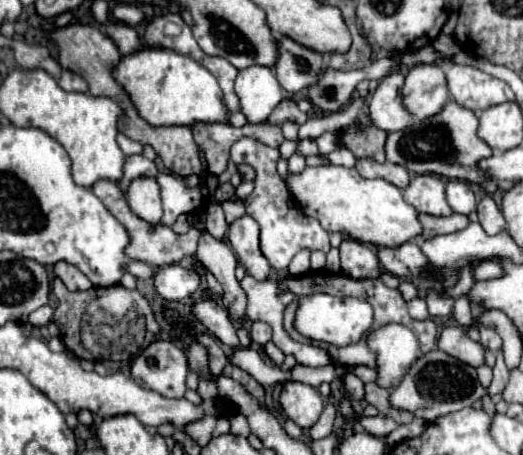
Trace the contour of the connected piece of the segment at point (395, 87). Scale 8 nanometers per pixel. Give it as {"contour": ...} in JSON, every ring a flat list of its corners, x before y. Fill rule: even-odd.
{"contour":[[391,72,385,78,381,78,375,92,371,92,369,118,375,128,381,128,385,132,395,132,413,124,411,114,407,114,399,98,403,80,405,76,401,72]]}

